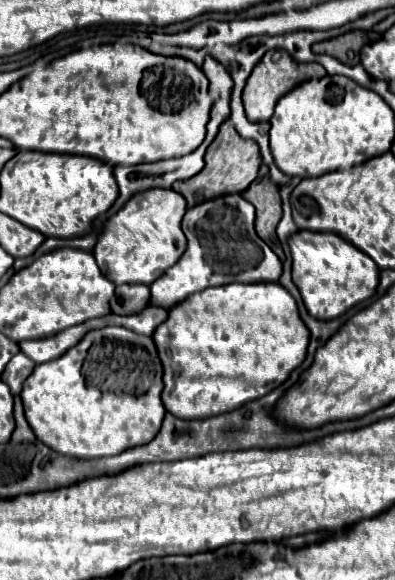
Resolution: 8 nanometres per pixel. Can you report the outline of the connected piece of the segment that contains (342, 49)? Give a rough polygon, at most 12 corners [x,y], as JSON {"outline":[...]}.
{"outline":[[350,31],[316,43],[314,53],[328,53],[344,65],[360,63],[364,31]]}

